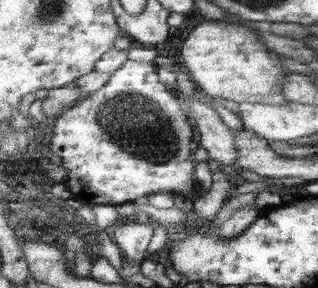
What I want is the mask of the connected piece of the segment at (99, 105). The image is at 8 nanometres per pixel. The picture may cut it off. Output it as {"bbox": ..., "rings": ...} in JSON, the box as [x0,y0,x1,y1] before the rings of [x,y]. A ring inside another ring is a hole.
{"bbox":[48,59,201,205],"rings":[[[128,59],[94,96],[80,99],[72,108],[51,120],[53,135],[48,149],[62,158],[63,167],[68,170],[65,184],[72,192],[72,199],[89,205],[116,205],[133,204],[142,196],[160,192],[191,201],[201,195],[200,187],[194,181],[194,128],[188,120],[182,98],[160,82],[157,70],[154,63]]]}

